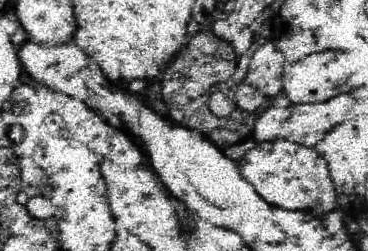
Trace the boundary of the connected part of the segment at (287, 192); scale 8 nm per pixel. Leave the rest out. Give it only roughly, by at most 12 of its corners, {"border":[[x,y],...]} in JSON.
{"border":[[256,143],[242,175],[274,207],[314,209],[310,147]]}

